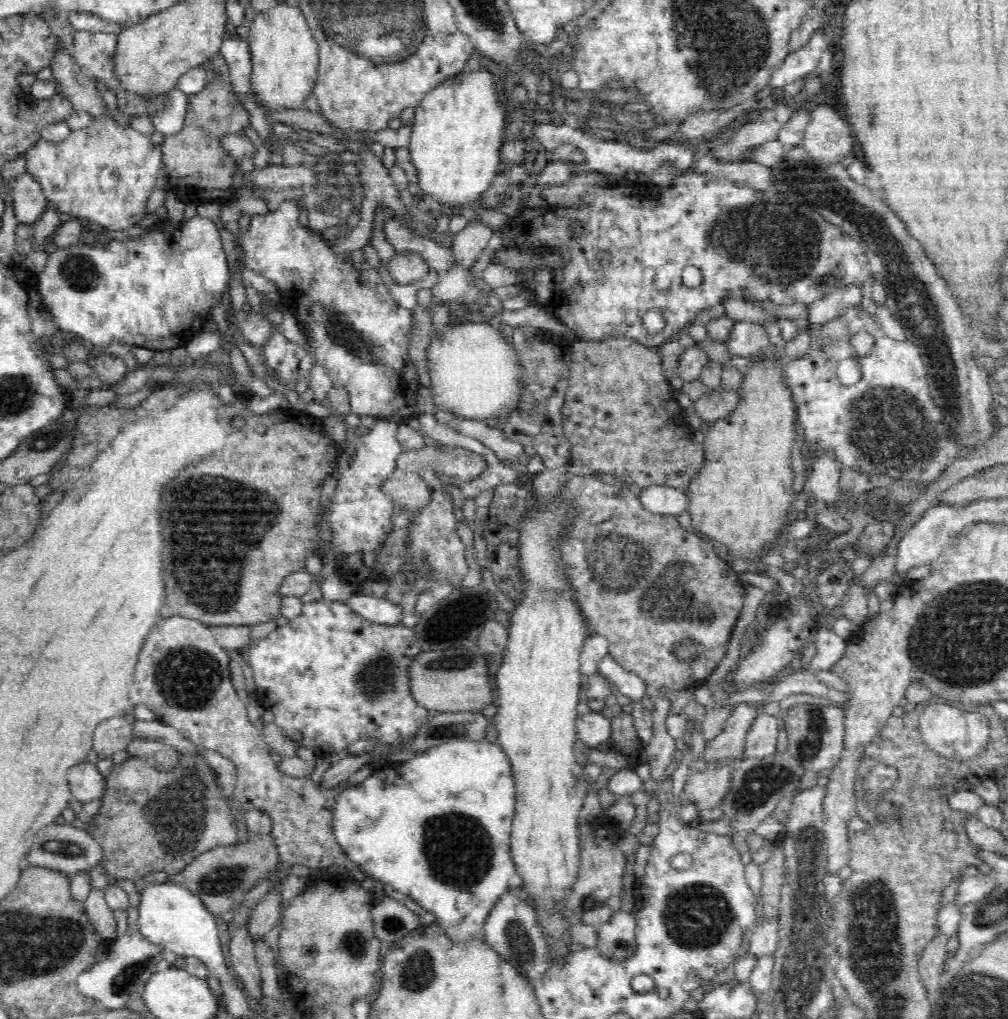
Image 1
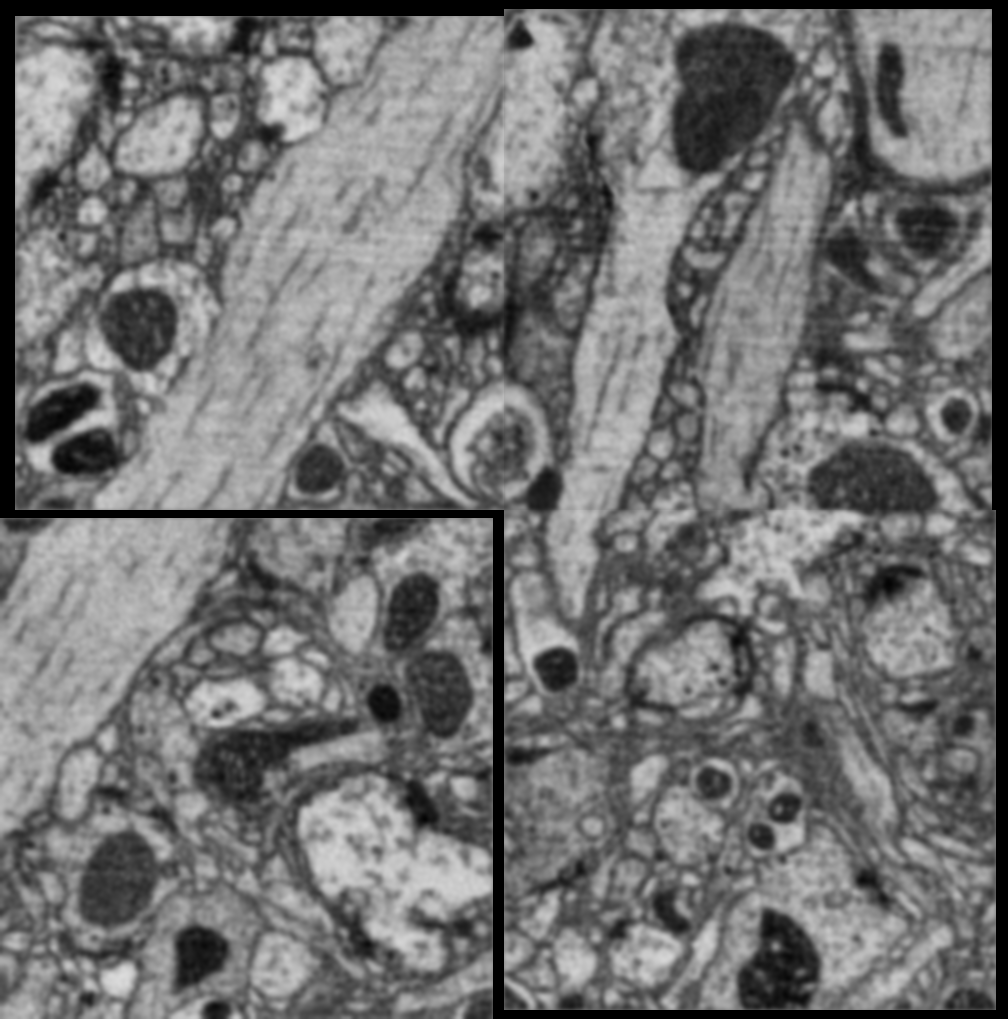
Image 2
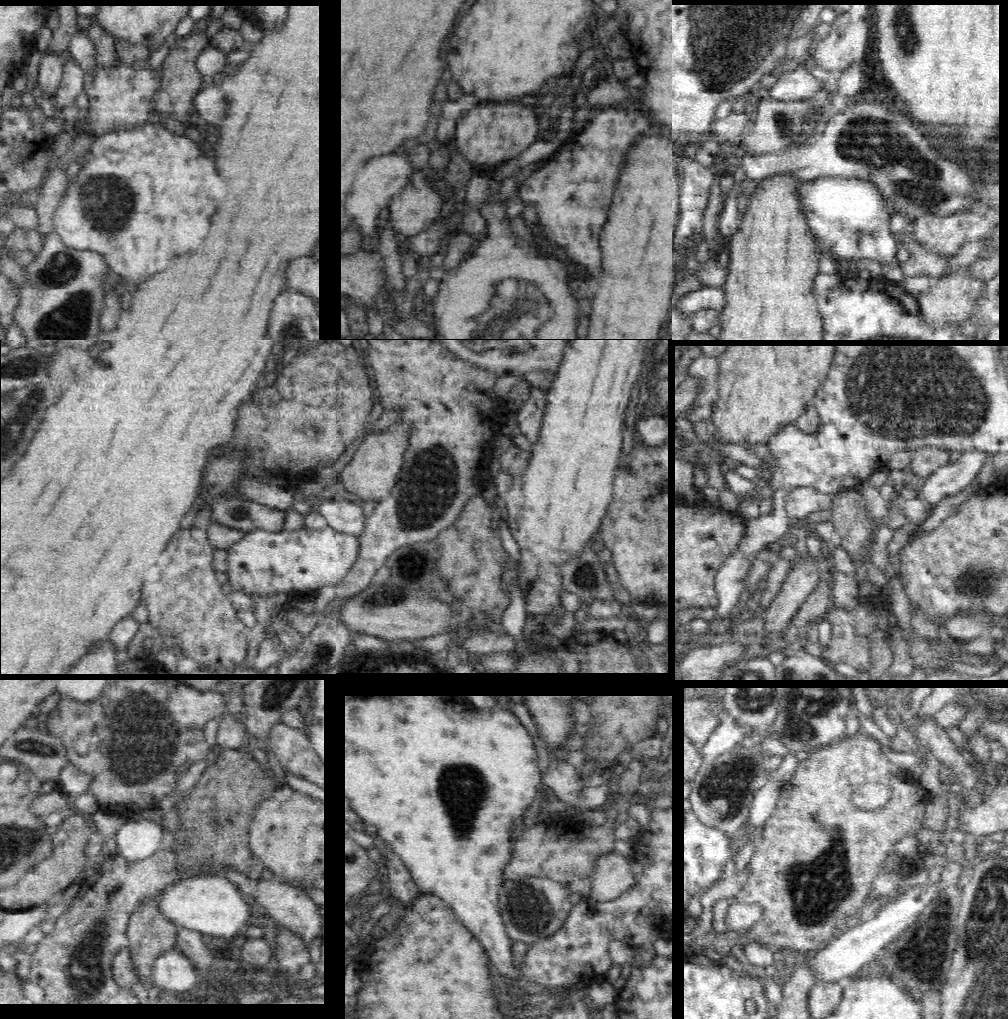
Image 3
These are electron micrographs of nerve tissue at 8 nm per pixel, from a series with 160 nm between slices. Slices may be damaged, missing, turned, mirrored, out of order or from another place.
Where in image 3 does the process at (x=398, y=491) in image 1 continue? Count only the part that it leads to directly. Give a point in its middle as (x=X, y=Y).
(x=373, y=473)

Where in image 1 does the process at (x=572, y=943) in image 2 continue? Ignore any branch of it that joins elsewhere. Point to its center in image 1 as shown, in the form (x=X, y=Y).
(x=617, y=938)

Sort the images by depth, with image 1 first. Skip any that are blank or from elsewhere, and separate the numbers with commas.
1, 3, 2

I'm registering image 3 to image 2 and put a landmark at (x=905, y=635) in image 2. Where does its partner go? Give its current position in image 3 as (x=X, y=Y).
(x=941, y=560)

